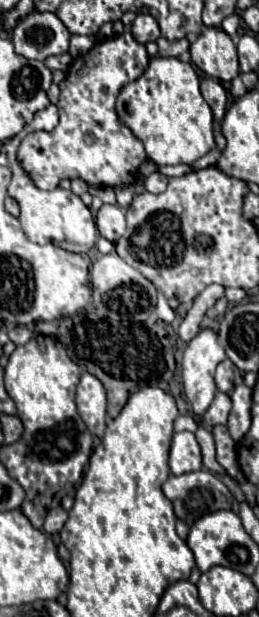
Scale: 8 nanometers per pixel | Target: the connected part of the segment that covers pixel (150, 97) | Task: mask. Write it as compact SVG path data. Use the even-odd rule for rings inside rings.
M153 57L149 61L147 71L135 81L121 89L117 99L117 111L121 121L133 131L133 135L145 145L147 157L157 165L193 165L199 157L207 155L215 149L215 135L213 135L213 113L211 107L205 103L199 91L199 77L191 63L183 63L175 57Z

